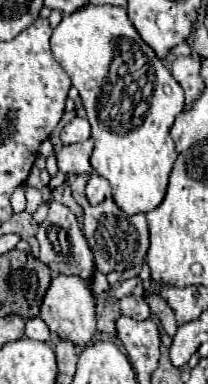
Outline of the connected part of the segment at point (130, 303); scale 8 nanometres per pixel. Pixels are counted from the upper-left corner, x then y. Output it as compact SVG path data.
M123 297L121 313L131 319L151 319L151 309L143 297Z

